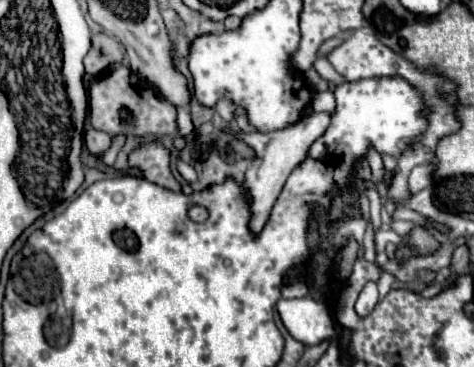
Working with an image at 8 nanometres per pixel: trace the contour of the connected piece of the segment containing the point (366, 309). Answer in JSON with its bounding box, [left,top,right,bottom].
[355,283,379,315]

